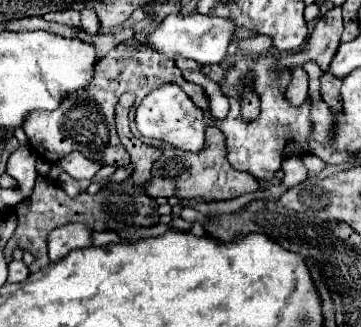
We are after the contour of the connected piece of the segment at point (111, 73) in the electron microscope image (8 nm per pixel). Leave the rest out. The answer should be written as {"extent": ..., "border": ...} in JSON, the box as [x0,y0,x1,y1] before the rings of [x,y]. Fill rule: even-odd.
{"extent":[24,40,208,168],"border":[[[126,40],[118,44],[114,50],[110,50],[104,58],[100,58],[100,68],[96,68],[92,88],[86,88],[76,96],[68,96],[68,100],[64,100],[64,104],[60,104],[60,108],[54,112],[32,112],[32,116],[28,116],[28,120],[24,122],[24,132],[36,156],[40,156],[50,164],[54,164],[54,160],[60,160],[60,156],[78,150],[88,160],[96,160],[102,166],[126,168],[130,164],[130,156],[116,134],[114,106],[124,92],[134,92],[136,104],[140,104],[140,100],[148,92],[152,92],[156,84],[164,84],[164,82],[178,82],[182,90],[198,106],[208,106],[204,88],[186,82],[174,60],[162,56],[150,46],[140,44],[138,40]]]}

